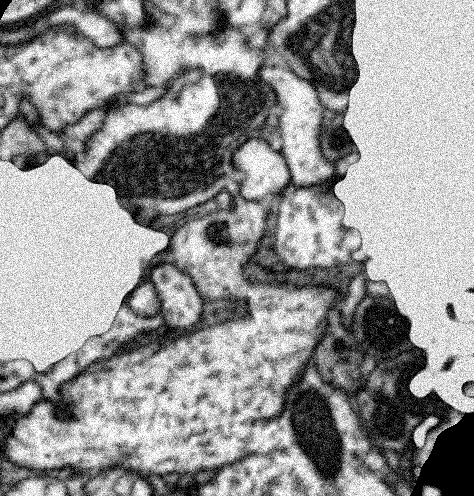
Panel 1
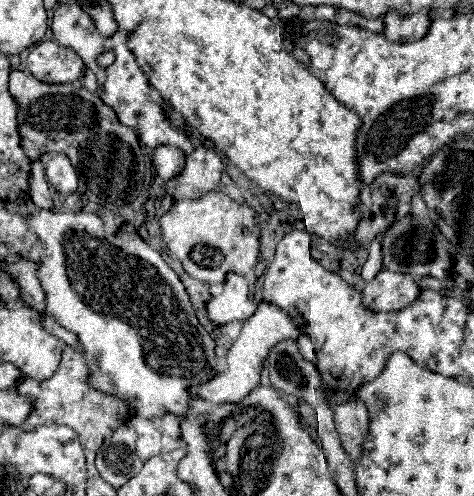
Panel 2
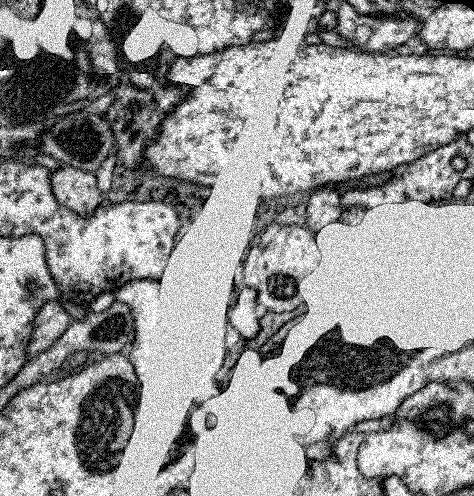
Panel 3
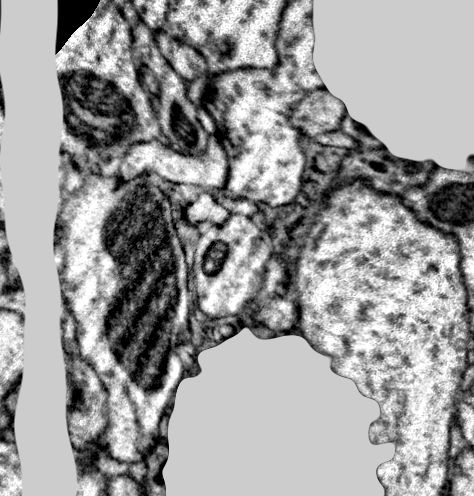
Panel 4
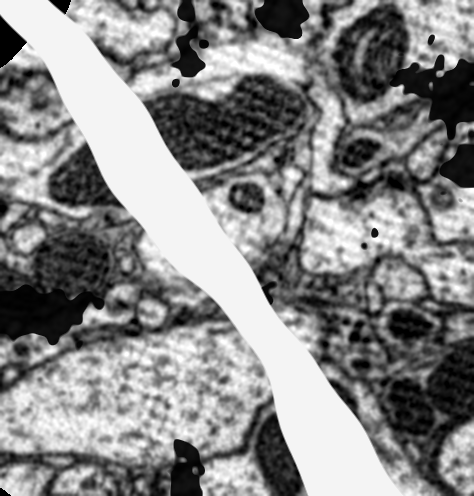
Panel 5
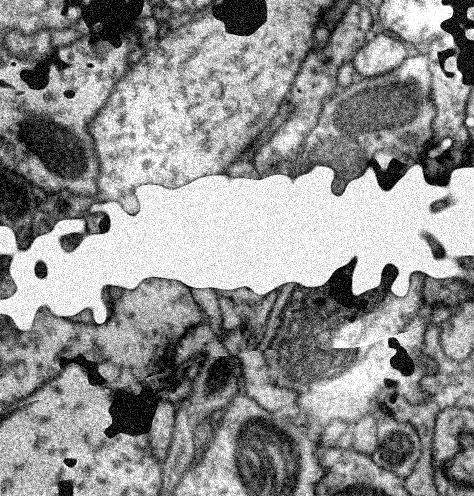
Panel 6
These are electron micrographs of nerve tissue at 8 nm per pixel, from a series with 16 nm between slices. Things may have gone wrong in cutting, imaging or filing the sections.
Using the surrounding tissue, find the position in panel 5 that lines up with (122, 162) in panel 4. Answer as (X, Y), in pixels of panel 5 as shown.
(320, 85)

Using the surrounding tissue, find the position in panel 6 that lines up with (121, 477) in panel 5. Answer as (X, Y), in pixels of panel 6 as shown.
(170, 19)

